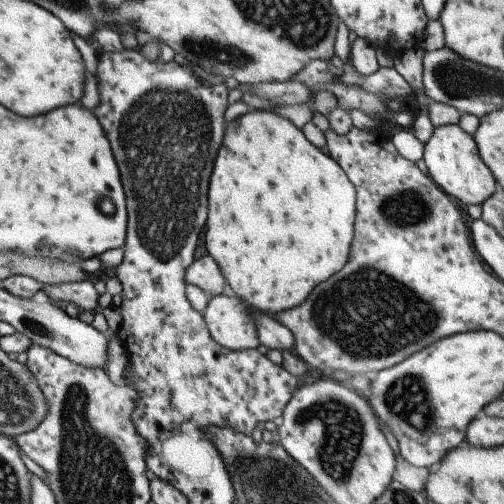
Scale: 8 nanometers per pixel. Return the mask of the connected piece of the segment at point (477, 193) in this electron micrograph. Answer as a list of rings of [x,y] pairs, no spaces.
[[[459,124],[435,127],[430,140],[425,144],[423,159],[432,180],[447,195],[458,200],[458,202],[462,202],[464,206],[469,204],[481,205],[497,189],[498,184],[492,171],[480,158],[474,137],[464,132]]]

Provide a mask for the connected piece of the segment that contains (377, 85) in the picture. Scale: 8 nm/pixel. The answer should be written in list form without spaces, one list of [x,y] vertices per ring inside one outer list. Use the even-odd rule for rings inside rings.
[[[354,66],[345,67],[341,76],[336,76],[344,86],[357,86],[366,92],[378,95],[382,100],[386,98],[403,99],[414,97],[414,90],[400,78],[400,74],[393,67],[379,67],[376,72],[368,76],[360,74]]]

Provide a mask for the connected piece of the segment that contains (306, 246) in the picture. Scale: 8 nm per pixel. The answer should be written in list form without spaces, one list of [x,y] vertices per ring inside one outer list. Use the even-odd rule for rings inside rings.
[[[254,109],[242,116],[238,116],[238,118],[234,118],[223,136],[226,136],[224,138],[224,148],[220,150],[220,156],[218,156],[218,160],[214,164],[214,172],[212,172],[212,180],[210,180],[210,192],[208,192],[210,218],[208,218],[206,248],[214,256],[214,260],[218,262],[228,290],[236,296],[240,296],[242,300],[250,304],[254,309],[264,313],[268,312],[268,314],[270,312],[278,314],[278,312],[296,308],[296,306],[304,304],[304,300],[314,290],[314,286],[318,286],[320,282],[328,280],[348,260],[348,250],[350,250],[350,242],[352,242],[353,236],[352,230],[354,230],[356,218],[357,198],[354,185],[332,156],[324,154],[320,148],[310,143],[302,134],[302,129],[296,128],[292,121],[271,110]]]

